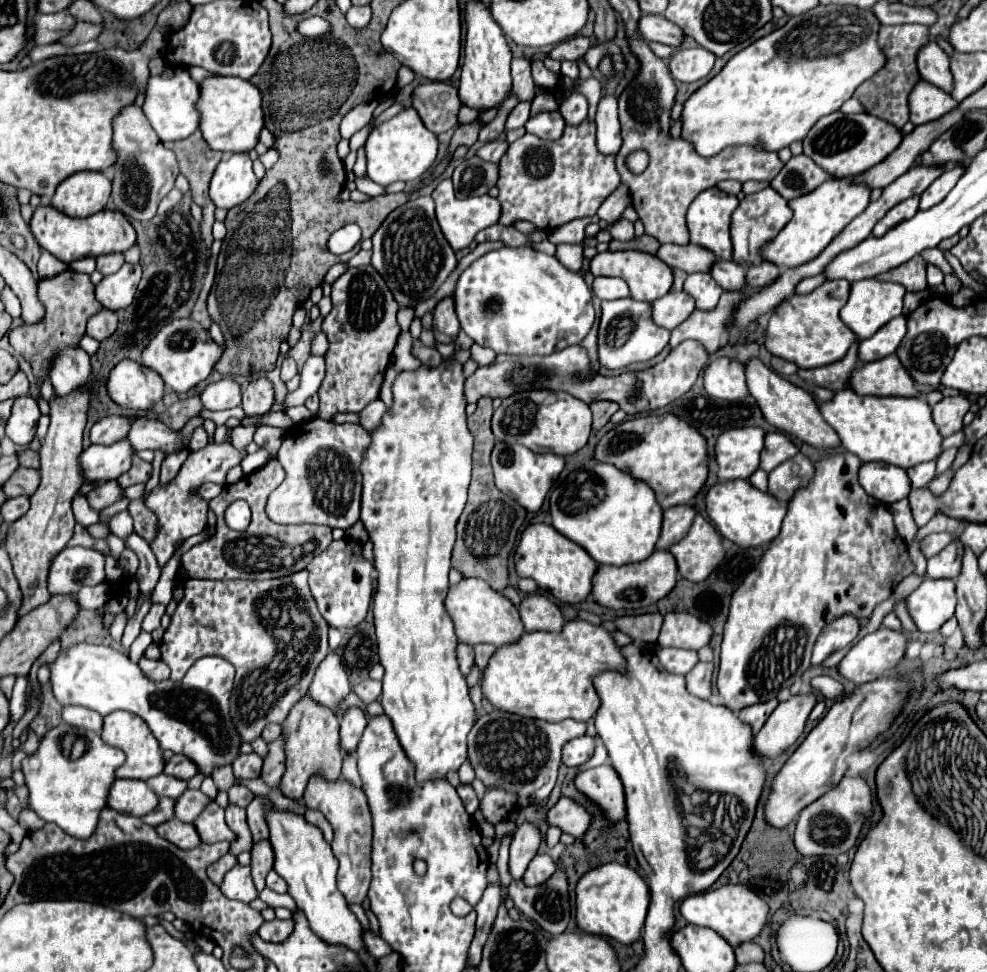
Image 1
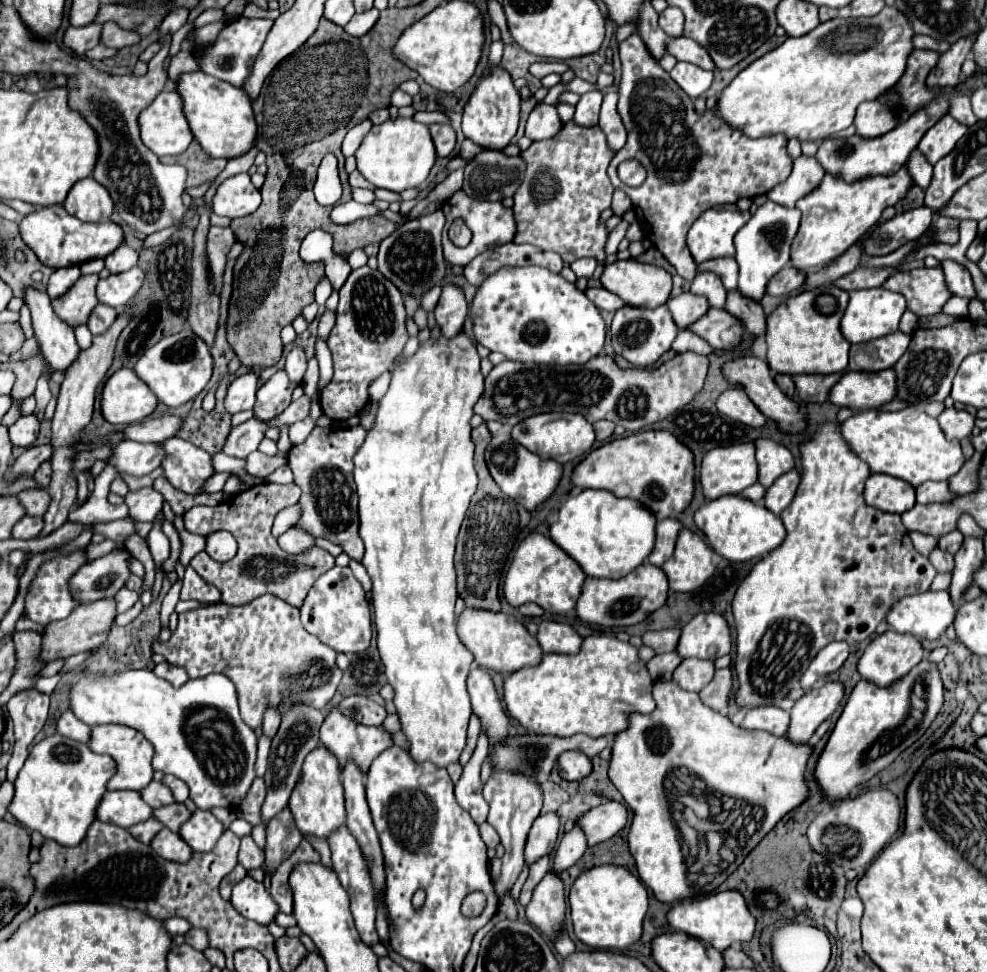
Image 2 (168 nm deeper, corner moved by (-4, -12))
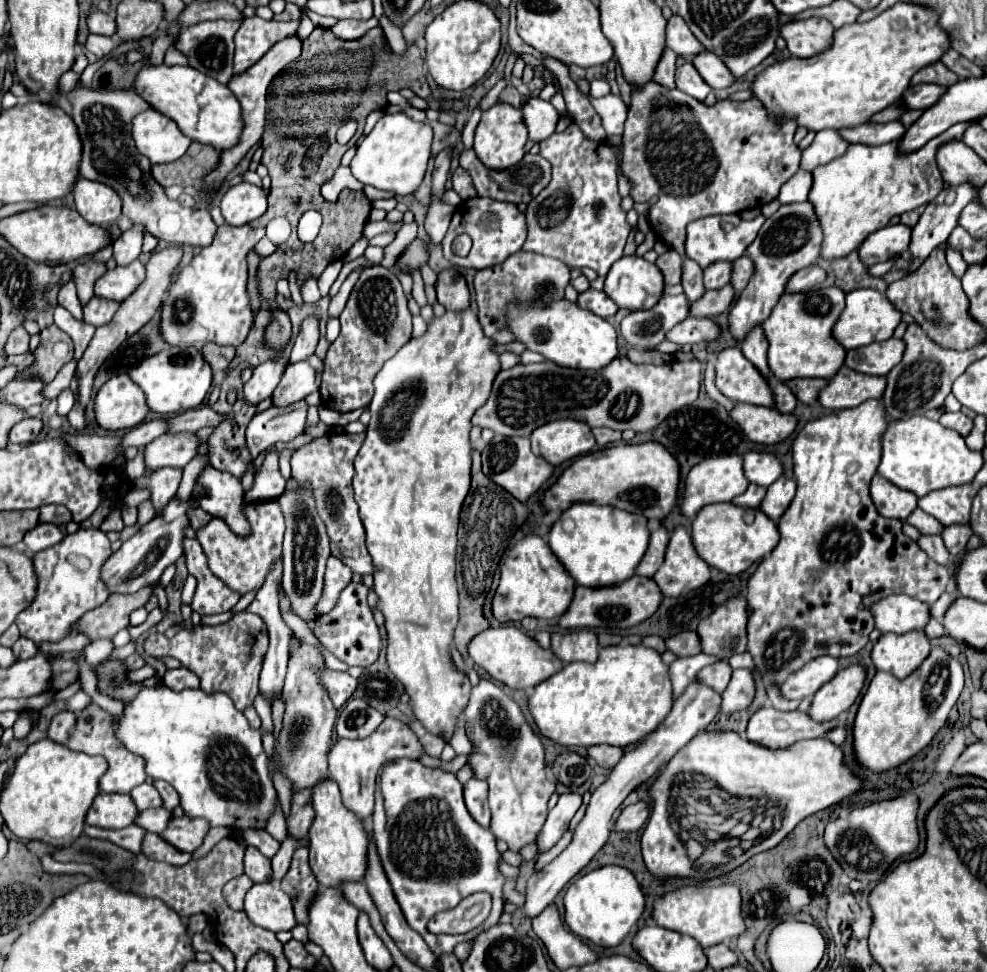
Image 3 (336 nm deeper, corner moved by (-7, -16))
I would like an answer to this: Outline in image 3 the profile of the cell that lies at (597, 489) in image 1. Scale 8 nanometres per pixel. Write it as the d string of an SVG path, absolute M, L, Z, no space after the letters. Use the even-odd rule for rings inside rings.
M574 504L552 526L548 546L576 584L608 586L634 574L648 548L648 536L644 516L596 504Z

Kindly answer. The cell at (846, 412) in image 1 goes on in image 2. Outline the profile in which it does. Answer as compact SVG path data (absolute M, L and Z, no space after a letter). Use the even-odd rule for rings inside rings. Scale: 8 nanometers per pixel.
M907 406L897 412L859 410L841 422L841 434L847 446L869 464L871 472L883 472L901 478L911 486L919 486L925 480L947 480L965 462L959 442L947 440L939 428L939 422L917 406Z

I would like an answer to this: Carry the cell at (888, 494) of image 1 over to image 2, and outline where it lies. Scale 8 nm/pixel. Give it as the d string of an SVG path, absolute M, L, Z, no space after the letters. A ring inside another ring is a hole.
M871 474L865 482L865 502L883 512L903 514L915 506L915 488L893 476Z

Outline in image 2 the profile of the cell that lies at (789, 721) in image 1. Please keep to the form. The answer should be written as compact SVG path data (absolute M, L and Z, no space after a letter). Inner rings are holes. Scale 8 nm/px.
M821 682L815 684L807 694L803 694L791 708L791 724L785 738L791 742L807 742L817 726L827 720L843 698L841 682Z

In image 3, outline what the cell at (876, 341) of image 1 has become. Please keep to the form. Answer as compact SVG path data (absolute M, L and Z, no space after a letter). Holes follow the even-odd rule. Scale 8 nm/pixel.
M890 338L884 342L872 342L858 350L848 350L844 364L862 374L886 376L902 360L902 354L904 342Z

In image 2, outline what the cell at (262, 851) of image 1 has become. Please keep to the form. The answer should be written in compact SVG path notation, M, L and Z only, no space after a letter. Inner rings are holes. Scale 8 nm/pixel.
M289 808L281 812L281 816L275 816L267 828L267 844L265 844L267 872L273 874L275 868L295 852L301 840L303 840L303 834L293 824L293 816Z

